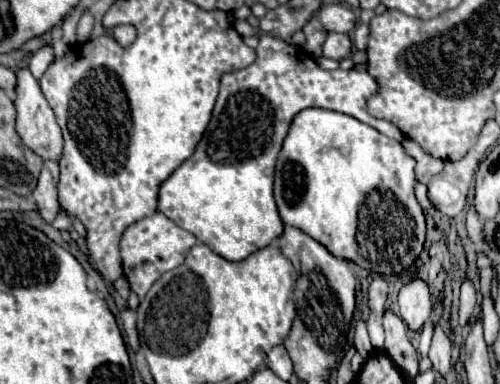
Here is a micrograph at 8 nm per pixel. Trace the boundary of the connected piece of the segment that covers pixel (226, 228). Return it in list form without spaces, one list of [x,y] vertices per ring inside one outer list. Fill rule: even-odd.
[[[262,34],[258,40],[256,62],[222,76],[212,120],[204,132],[208,138],[200,140],[194,154],[160,184],[158,192],[158,210],[164,216],[192,232],[222,258],[234,262],[268,246],[284,228],[274,204],[272,182],[276,156],[294,114],[310,106],[328,108],[354,116],[388,138],[404,140],[396,126],[376,120],[366,112],[366,100],[378,90],[378,84],[368,72],[322,70],[298,46],[292,46],[290,52],[290,44],[282,38]]]

